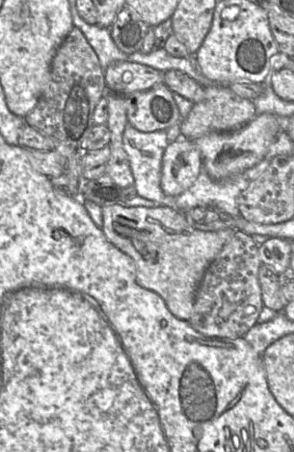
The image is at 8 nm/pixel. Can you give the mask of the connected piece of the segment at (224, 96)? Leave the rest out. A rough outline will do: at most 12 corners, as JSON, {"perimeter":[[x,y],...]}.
{"perimeter":[[227,85],[206,86],[184,138],[237,130],[257,115]]}

